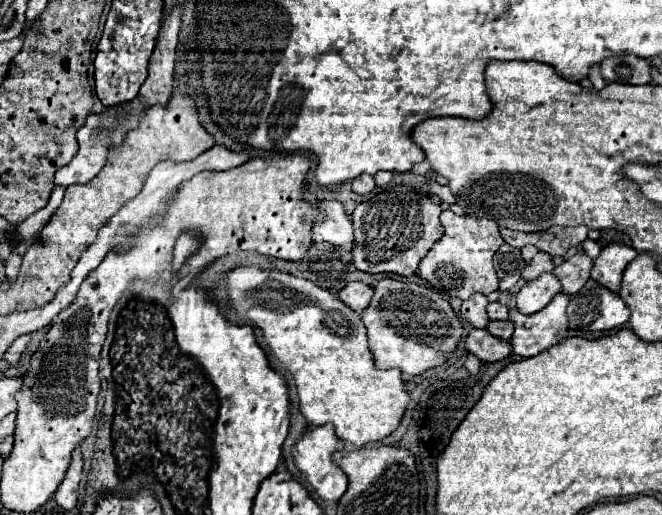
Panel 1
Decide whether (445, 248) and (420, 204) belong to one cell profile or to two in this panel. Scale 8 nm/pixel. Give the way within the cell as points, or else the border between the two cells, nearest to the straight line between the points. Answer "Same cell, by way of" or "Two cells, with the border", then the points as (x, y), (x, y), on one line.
Two cells, with the border (417, 273), (423, 258), (427, 256), (433, 244), (442, 238), (442, 226), (440, 223), (442, 211)

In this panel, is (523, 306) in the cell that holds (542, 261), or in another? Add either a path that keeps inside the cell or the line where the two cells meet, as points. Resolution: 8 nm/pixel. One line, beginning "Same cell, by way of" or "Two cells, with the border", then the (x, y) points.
Two cells, with the border (524, 283), (535, 280), (535, 278), (538, 278), (541, 274), (544, 274), (545, 272), (552, 272)

